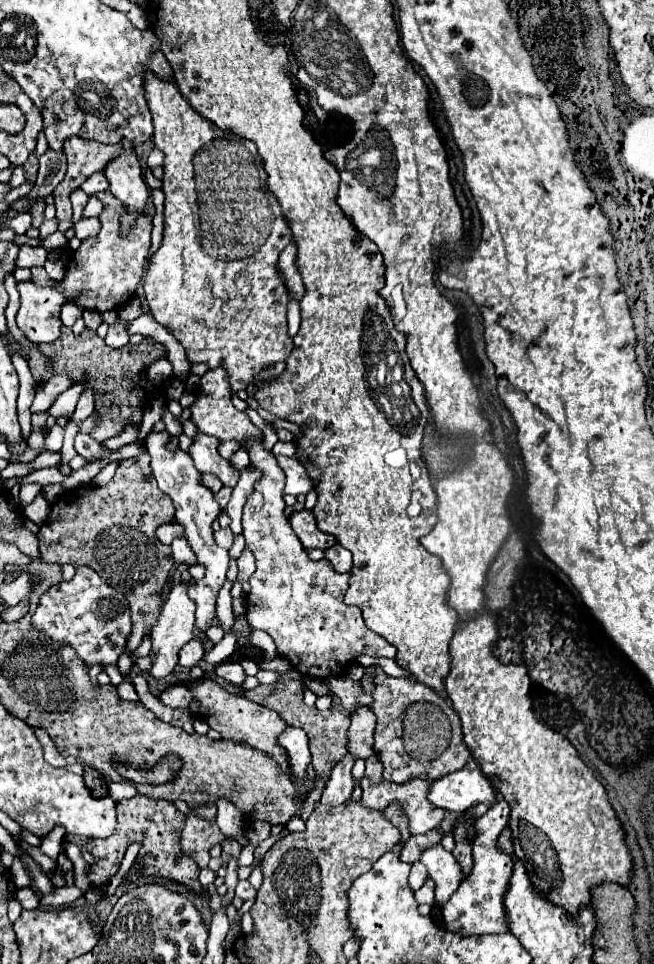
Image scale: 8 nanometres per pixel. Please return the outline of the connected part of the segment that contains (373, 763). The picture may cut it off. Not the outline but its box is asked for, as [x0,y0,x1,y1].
[366,754,382,780]

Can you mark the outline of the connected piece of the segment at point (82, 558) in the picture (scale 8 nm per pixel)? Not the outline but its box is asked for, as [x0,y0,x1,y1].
[38,450,174,650]

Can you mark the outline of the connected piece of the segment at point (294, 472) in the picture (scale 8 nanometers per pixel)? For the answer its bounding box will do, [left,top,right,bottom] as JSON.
[276,456,312,496]

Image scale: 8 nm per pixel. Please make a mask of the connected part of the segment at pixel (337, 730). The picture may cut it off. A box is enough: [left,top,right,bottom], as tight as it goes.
[248,678,350,780]

